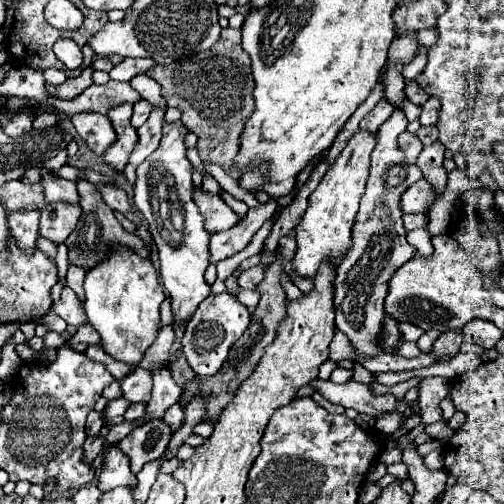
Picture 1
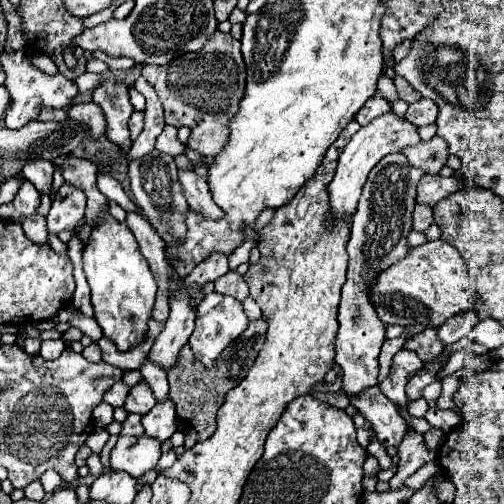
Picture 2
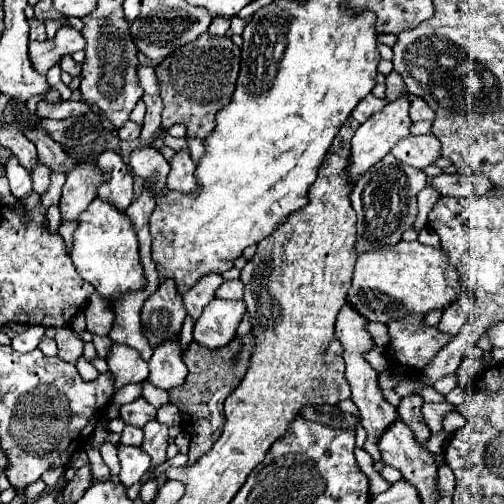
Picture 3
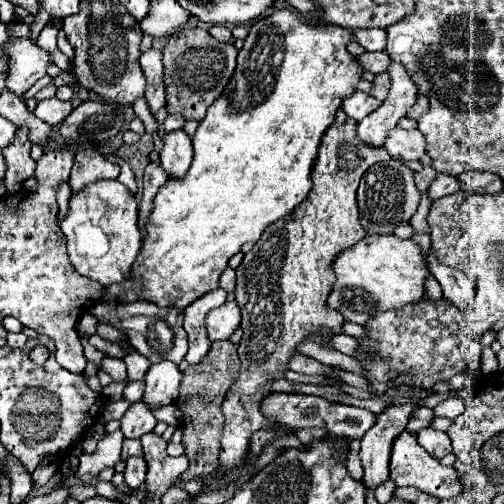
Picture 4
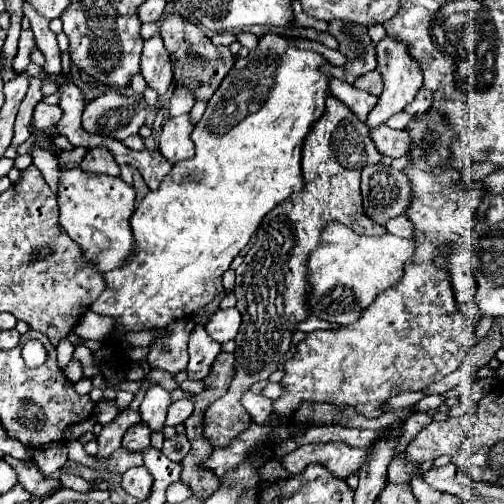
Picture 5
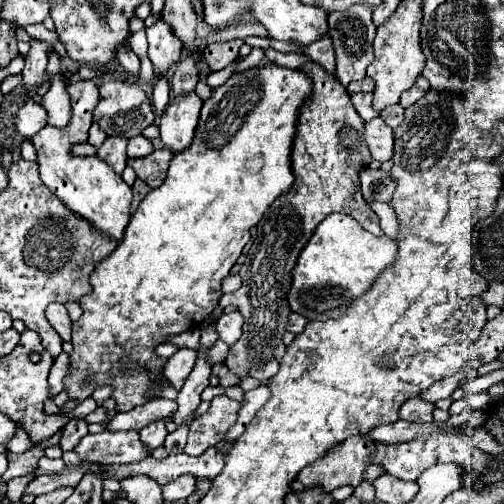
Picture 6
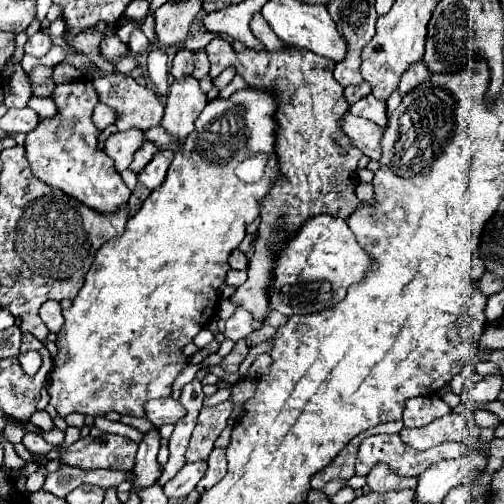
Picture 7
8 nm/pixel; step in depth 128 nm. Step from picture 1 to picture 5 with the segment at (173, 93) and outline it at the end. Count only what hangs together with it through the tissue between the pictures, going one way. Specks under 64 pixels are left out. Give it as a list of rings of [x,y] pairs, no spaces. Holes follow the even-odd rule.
[[[170,12],[160,26],[160,34],[164,38],[164,46],[170,52],[172,64],[174,64],[174,78],[176,84],[184,84],[188,88],[194,90],[196,100],[210,100],[210,96],[216,92],[216,88],[220,86],[222,78],[230,72],[230,68],[234,66],[234,58],[230,54],[228,48],[224,46],[214,46],[210,42],[210,38],[202,32],[200,26],[188,22],[184,16],[180,16],[178,12]]]

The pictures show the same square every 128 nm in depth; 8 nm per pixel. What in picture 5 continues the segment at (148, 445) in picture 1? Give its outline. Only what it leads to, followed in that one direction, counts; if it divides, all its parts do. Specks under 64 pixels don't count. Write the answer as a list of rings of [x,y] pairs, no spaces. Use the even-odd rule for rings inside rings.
[[[140,466],[140,468],[130,468],[124,476],[122,476],[122,488],[134,496],[138,502],[144,502],[150,492],[152,492],[152,476],[148,472],[146,466]]]

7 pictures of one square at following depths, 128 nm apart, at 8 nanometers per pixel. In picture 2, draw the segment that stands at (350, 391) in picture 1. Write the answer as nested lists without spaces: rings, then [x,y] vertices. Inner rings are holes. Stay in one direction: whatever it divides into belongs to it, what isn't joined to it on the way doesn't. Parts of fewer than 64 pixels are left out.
[[[378,386],[368,388],[368,390],[364,390],[358,396],[352,396],[350,404],[370,422],[374,432],[376,432],[378,442],[384,448],[388,448],[388,446],[396,446],[398,448],[400,446],[402,438],[408,432],[408,424],[398,414],[396,404],[384,397],[382,392],[378,392]],[[375,396],[380,397],[376,400]]]

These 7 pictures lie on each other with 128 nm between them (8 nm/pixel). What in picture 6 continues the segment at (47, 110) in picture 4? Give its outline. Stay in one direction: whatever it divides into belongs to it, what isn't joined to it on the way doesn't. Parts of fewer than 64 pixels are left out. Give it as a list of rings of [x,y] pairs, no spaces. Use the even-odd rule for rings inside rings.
[[[28,100],[14,116],[14,128],[18,134],[22,136],[34,136],[36,132],[40,132],[46,126],[46,112],[44,108],[40,108],[40,104]]]

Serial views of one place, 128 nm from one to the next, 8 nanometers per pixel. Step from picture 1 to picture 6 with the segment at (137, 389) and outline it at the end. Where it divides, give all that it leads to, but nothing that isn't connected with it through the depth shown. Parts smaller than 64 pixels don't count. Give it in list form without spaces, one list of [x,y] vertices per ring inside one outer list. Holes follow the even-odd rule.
[[[102,430],[88,434],[76,444],[74,452],[80,460],[98,464],[130,464],[148,456],[148,452],[144,452],[144,444],[140,444],[138,432],[134,430]]]

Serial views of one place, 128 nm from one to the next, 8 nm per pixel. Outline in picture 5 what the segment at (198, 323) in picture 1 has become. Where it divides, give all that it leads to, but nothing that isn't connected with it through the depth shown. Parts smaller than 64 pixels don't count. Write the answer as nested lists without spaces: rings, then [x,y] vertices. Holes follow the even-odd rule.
[[[236,308],[218,310],[206,324],[206,332],[220,344],[234,340],[240,328],[240,312]]]

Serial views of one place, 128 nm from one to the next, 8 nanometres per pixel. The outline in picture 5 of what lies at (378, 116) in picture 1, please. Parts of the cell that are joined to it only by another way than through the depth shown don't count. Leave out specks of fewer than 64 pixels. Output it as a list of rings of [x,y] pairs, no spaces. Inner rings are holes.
[[[334,76],[328,78],[328,84],[330,84],[332,96],[336,96],[338,100],[342,100],[362,122],[366,122],[366,116],[374,108],[374,104],[376,104],[378,98],[372,96],[372,94],[368,94],[368,92],[364,92],[364,90],[356,90],[348,82],[338,80]]]

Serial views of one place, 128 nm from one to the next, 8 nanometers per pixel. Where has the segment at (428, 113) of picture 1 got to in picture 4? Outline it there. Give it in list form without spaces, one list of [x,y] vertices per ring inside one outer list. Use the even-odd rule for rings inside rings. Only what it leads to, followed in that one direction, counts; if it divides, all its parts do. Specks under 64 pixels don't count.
[[[420,94],[418,100],[416,100],[416,104],[410,108],[408,116],[410,116],[410,118],[420,118],[420,116],[426,114],[426,112],[428,112],[428,98],[426,98],[424,94]]]

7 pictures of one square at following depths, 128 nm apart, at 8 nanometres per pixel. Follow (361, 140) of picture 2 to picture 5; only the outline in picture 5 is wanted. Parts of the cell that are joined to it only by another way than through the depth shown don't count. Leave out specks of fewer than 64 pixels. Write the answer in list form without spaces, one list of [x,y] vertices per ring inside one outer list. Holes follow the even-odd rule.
[[[384,36],[378,44],[376,44],[376,52],[378,52],[378,66],[376,70],[382,74],[382,82],[384,82],[384,90],[382,94],[378,96],[378,102],[376,106],[370,110],[368,114],[368,120],[366,120],[366,126],[368,128],[374,128],[378,124],[384,124],[392,114],[400,112],[414,96],[416,92],[420,90],[422,86],[422,68],[420,64],[412,58],[410,54],[410,48],[406,44],[402,44],[400,40],[394,40],[392,36]]]

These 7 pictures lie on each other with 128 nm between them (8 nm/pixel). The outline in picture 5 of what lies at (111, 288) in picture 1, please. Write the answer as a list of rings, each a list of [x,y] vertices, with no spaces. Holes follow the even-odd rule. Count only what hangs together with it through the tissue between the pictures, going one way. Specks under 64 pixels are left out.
[[[58,166],[58,208],[60,224],[72,240],[76,240],[86,260],[96,262],[100,272],[108,272],[124,264],[134,248],[130,232],[130,216],[134,212],[134,188],[122,178],[108,174],[84,172],[82,168]]]

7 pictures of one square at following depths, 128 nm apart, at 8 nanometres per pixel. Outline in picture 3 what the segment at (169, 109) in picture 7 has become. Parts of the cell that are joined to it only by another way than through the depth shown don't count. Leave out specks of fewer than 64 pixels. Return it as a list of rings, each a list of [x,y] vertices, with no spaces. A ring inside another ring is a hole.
[[[182,148],[174,154],[174,158],[170,160],[170,172],[168,172],[168,180],[166,186],[168,190],[178,190],[178,192],[194,192],[196,190],[196,180],[194,180],[194,162],[190,158],[188,148]]]

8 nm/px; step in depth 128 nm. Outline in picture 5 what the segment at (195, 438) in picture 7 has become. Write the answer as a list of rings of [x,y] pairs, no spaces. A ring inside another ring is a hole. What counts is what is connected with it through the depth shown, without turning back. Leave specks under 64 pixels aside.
[[[328,96],[324,114],[312,124],[312,128],[310,128],[310,132],[304,140],[304,148],[302,148],[304,188],[300,192],[294,192],[288,200],[284,200],[282,204],[278,204],[276,208],[272,208],[264,216],[262,224],[256,232],[256,242],[252,244],[252,248],[244,256],[242,266],[236,268],[234,294],[238,298],[236,308],[242,314],[242,326],[240,326],[240,332],[236,336],[236,352],[234,352],[234,356],[236,356],[236,360],[234,360],[236,376],[234,376],[228,392],[224,396],[220,396],[204,412],[202,428],[204,428],[204,438],[210,444],[218,444],[218,446],[228,444],[228,440],[232,440],[244,428],[248,428],[250,416],[248,416],[248,412],[244,412],[244,406],[240,404],[240,396],[254,382],[268,378],[278,368],[278,358],[282,358],[288,352],[290,338],[292,338],[292,332],[296,330],[296,324],[302,322],[304,318],[308,318],[310,312],[308,312],[308,306],[304,304],[304,298],[308,296],[306,262],[308,262],[310,250],[320,242],[320,232],[324,230],[324,224],[328,224],[328,220],[340,220],[342,224],[348,224],[354,232],[360,232],[360,234],[384,234],[386,232],[386,226],[374,222],[372,218],[368,218],[364,214],[362,196],[360,196],[360,172],[362,172],[362,168],[370,166],[370,164],[378,164],[380,160],[382,160],[382,156],[376,150],[376,146],[372,144],[370,130],[366,128],[366,124],[362,124],[358,120],[358,116],[346,104],[342,104],[338,98]]]

